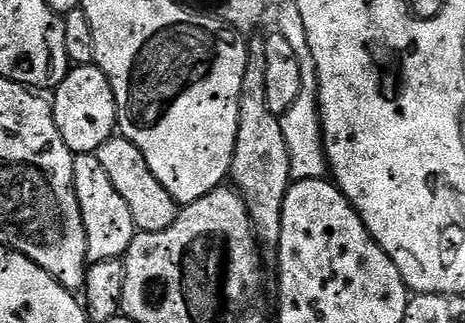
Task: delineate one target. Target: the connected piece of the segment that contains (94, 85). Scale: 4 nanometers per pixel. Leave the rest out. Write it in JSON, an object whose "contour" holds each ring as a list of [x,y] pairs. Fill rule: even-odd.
{"contour":[[[94,64],[90,66],[72,65],[68,69],[65,80],[53,91],[53,109],[57,132],[61,132],[61,140],[71,150],[72,154],[94,154],[99,151],[117,130],[117,111],[113,88]],[[55,97],[55,98],[54,98]]]}

